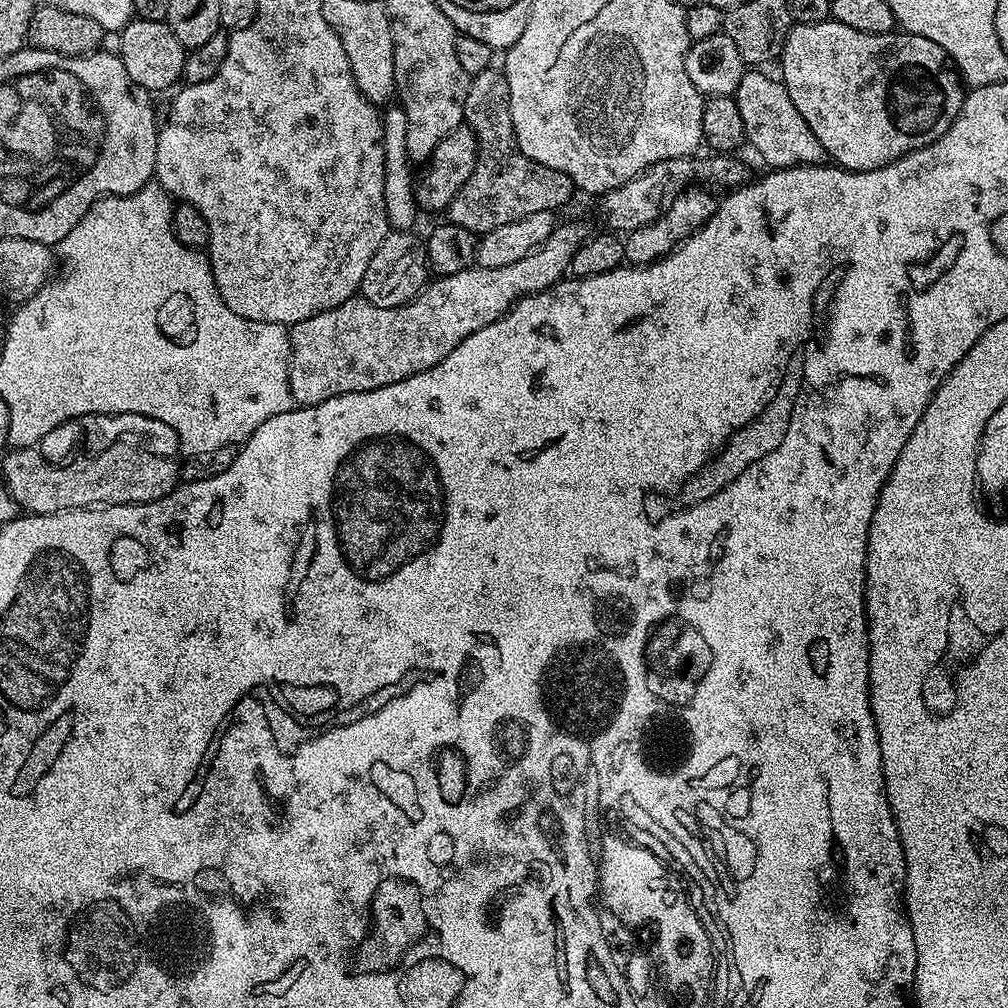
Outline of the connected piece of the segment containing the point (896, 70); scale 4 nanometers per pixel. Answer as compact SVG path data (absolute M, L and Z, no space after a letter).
M831 18L817 24L796 24L792 27L788 31L784 50L778 57L779 64L781 72L779 75L782 77L785 90L790 94L790 102L794 102L794 106L798 106L798 114L802 114L802 118L806 118L806 126L810 126L810 130L814 130L814 138L818 138L818 142L822 142L825 153L829 157L833 156L836 159L833 161L849 172L869 172L902 158L908 152L930 146L930 142L942 138L942 134L946 134L946 130L950 130L966 95L966 88L962 83L960 73L956 71L952 61L942 50L942 46L938 46L930 38L922 38L918 34L910 34L903 30L893 30L886 34L866 34L862 30L854 30L854 26L846 26Z

